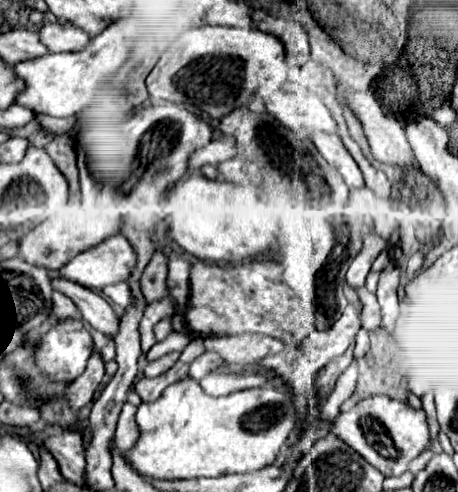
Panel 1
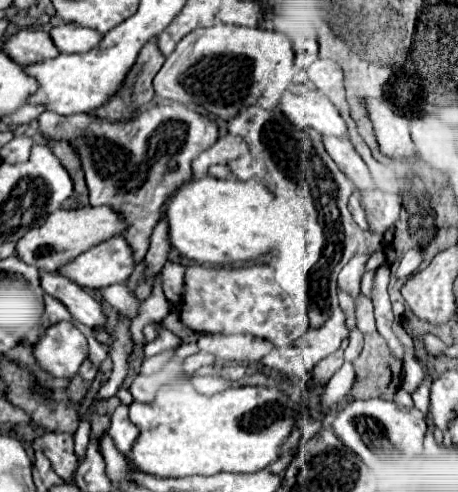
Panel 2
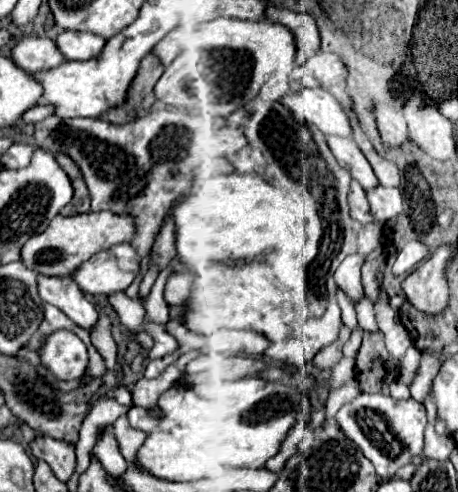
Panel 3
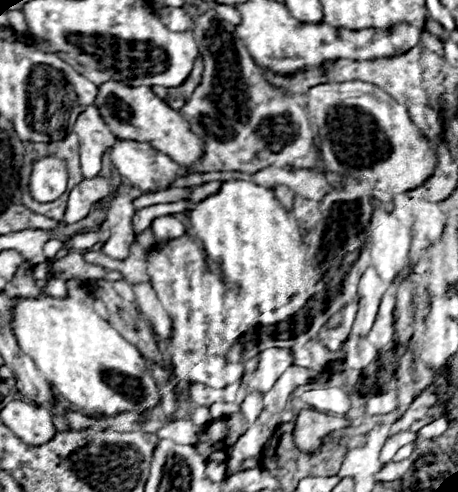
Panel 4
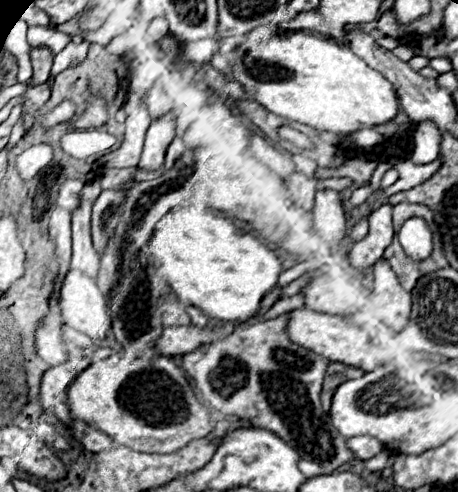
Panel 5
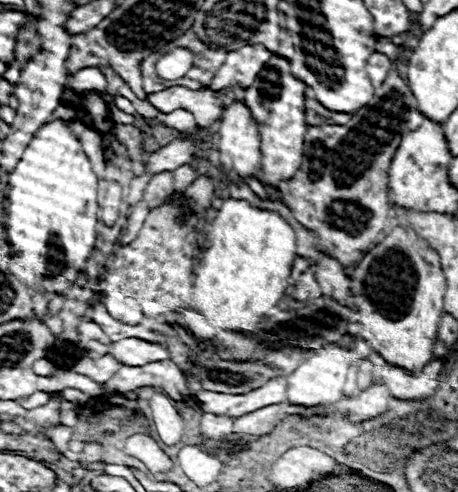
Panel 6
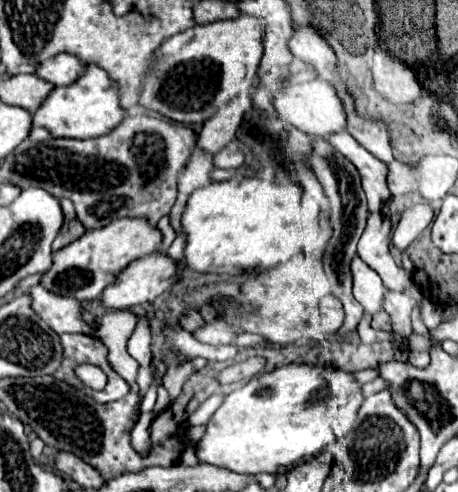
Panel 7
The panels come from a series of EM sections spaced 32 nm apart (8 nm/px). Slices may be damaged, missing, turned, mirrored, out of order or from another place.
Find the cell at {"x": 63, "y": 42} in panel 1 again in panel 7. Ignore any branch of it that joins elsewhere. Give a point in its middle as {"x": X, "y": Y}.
{"x": 62, "y": 71}

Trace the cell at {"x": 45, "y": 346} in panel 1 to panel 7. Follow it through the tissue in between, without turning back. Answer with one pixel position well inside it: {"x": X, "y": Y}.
{"x": 93, "y": 377}

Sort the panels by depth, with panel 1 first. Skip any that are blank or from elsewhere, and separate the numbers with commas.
1, 2, 3, 4, 5, 6, 7

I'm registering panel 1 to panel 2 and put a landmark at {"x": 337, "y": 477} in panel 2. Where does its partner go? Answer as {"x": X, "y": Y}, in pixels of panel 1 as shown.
{"x": 344, "y": 477}

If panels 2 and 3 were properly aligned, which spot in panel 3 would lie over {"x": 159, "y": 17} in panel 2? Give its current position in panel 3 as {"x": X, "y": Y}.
{"x": 161, "y": 23}

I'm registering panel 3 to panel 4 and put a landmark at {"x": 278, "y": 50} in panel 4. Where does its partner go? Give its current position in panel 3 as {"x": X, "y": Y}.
{"x": 105, "y": 94}

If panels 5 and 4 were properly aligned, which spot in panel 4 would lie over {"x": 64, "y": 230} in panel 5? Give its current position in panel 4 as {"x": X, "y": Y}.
{"x": 381, "y": 326}

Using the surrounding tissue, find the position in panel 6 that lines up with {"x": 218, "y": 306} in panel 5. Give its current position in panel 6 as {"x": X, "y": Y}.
{"x": 285, "y": 247}

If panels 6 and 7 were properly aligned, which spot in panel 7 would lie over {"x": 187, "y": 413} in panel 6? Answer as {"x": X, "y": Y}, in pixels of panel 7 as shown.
{"x": 397, "y": 209}

